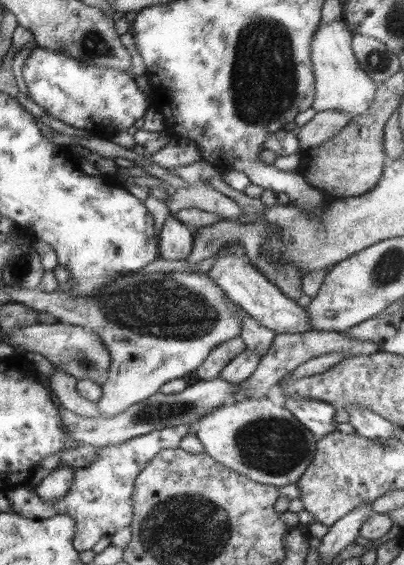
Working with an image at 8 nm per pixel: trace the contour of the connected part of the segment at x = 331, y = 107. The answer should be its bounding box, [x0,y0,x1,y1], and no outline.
[310,18,378,118]

